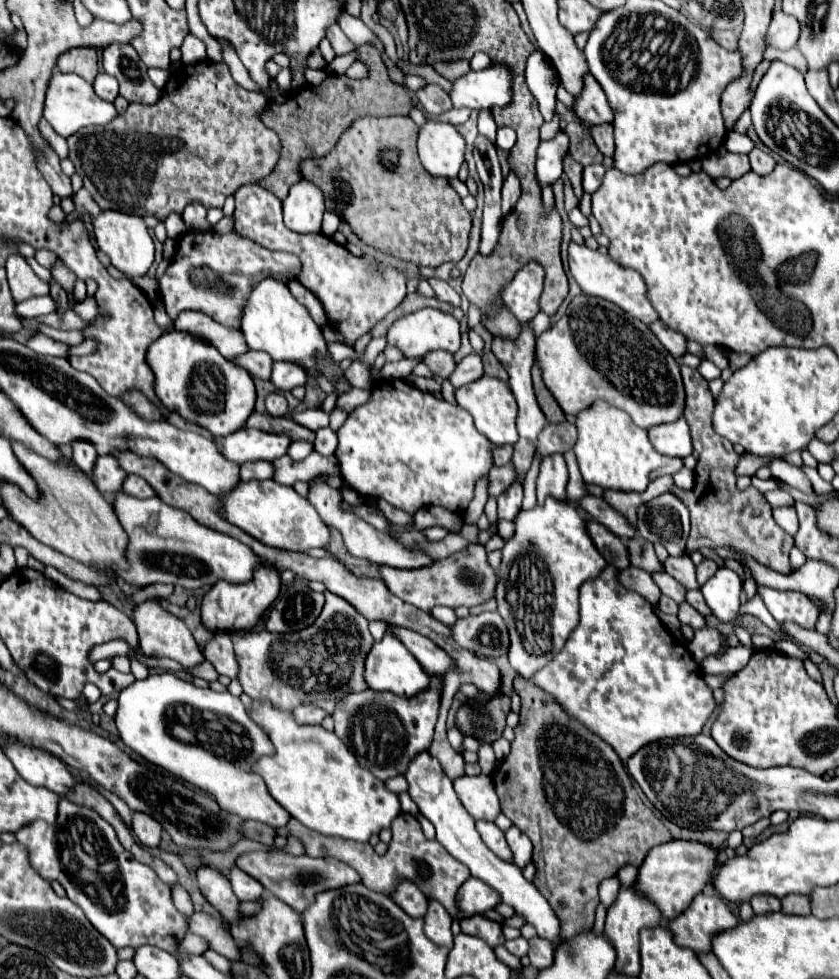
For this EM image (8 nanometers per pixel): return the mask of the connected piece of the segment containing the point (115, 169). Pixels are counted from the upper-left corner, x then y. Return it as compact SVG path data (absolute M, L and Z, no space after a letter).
M201 61L183 65L171 73L161 97L153 105L131 103L129 109L103 127L83 127L67 139L69 159L101 209L115 209L129 215L153 215L163 221L169 213L183 213L189 203L223 207L225 199L247 183L259 183L279 163L281 139L259 121L265 95L247 91L233 81L225 63Z

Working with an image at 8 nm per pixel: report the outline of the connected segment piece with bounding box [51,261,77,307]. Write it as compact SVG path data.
M61 261L57 263L57 265L53 265L53 269L51 269L51 275L53 275L53 281L55 283L59 283L65 291L67 291L67 295L69 295L69 301L71 301L71 307L75 307L77 303L73 303L73 285L75 285L77 281L77 277L74 273L67 269Z

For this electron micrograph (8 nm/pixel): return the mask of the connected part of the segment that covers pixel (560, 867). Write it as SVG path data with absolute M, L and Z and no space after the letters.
M517 677L515 689L523 701L519 713L521 721L515 727L509 757L495 767L491 779L501 799L503 813L533 841L533 863L537 867L533 883L537 883L537 889L545 895L549 905L553 905L553 911L557 911L561 927L565 927L565 937L573 939L593 927L595 909L599 905L599 883L607 877L615 877L625 863L639 867L651 847L671 841L671 833L651 809L643 805L613 747L597 739L597 735L581 727L575 719L567 719L569 715L561 711L559 703L529 679Z

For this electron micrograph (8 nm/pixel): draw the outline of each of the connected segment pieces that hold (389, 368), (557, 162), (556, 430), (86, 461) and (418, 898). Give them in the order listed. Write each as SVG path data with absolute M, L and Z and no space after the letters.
M403 359L403 361L397 361L397 363L385 363L385 365L383 365L383 379L385 379L385 381L401 379L401 377L409 375L411 369L413 369L413 365L417 365L419 361L421 361L421 359L413 359L413 361Z
M559 131L553 141L543 141L537 149L537 181L541 187L553 185L561 175L561 159L569 149L567 133Z
M557 423L557 425L547 425L541 435L539 435L539 445L537 451L541 457L551 455L551 453L561 453L567 449L573 449L577 443L577 429L571 423Z
M77 439L71 443L71 449L73 449L73 461L75 465L89 473L93 469L93 459L97 459L97 451L95 451L95 445L87 439Z
M407 879L401 881L395 887L395 891L391 893L391 899L397 905L401 905L407 911L407 915L411 915L411 917L423 917L425 911L427 911L425 895L411 881L407 881Z

